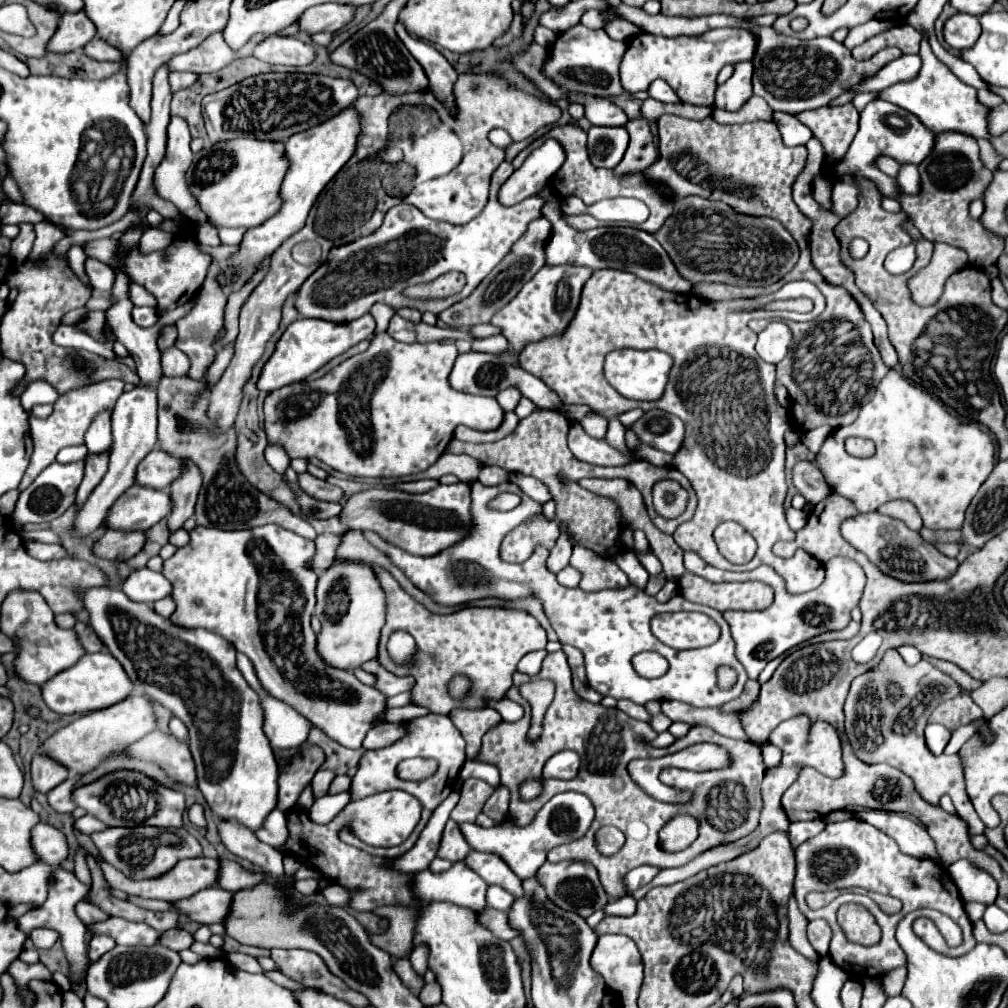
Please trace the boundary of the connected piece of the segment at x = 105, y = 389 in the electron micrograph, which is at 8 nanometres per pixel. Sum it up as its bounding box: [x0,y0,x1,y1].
[18,380,124,490]

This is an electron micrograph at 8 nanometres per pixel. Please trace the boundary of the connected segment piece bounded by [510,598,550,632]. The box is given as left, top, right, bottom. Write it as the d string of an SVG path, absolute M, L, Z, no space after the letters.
M528 598L528 600L518 600L518 602L510 602L510 608L522 608L524 612L528 612L528 614L532 614L540 624L542 624L542 628L546 630L546 632L550 632L550 622L548 622L548 618L544 616L544 612L542 612L542 606L540 606L540 600L536 600L536 598Z

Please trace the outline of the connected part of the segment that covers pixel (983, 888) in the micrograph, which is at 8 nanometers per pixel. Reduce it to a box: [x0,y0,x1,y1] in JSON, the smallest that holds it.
[948,860,998,906]

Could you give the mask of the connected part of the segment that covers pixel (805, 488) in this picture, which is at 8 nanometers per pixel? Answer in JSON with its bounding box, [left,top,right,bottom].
[792,460,832,502]

